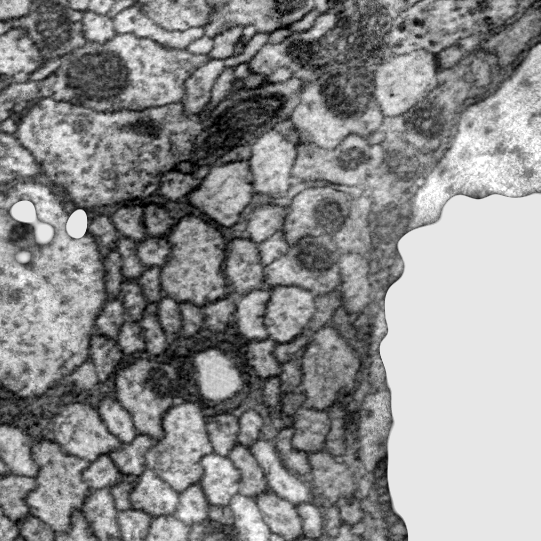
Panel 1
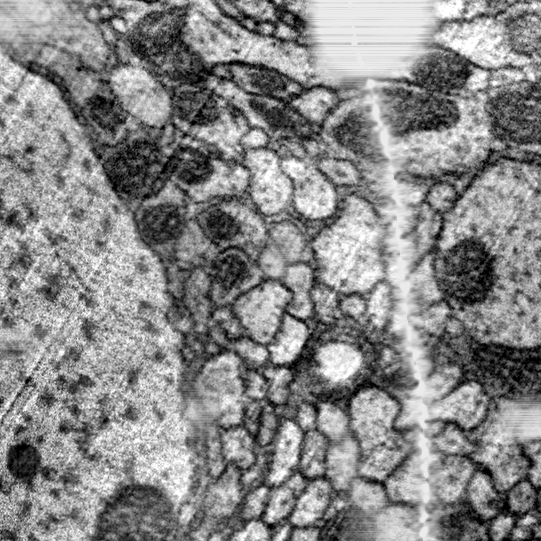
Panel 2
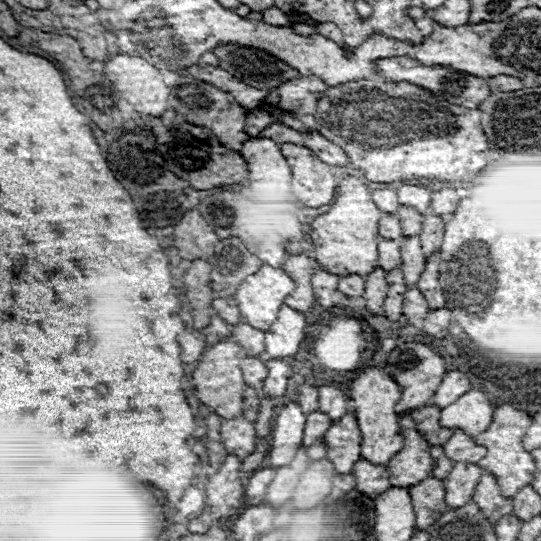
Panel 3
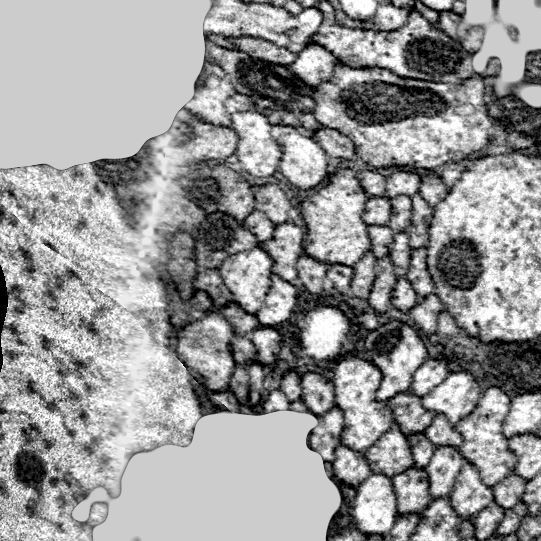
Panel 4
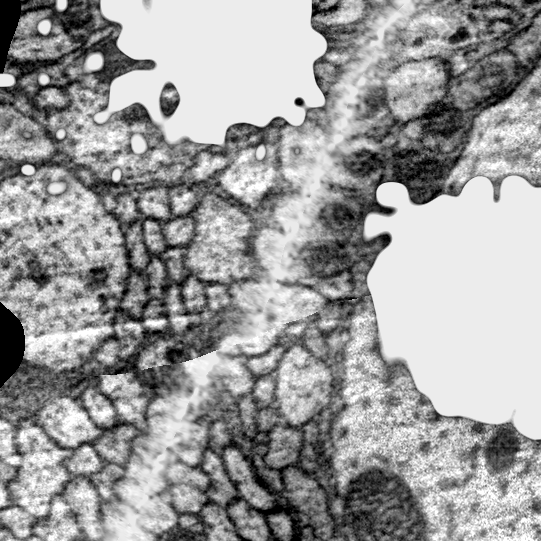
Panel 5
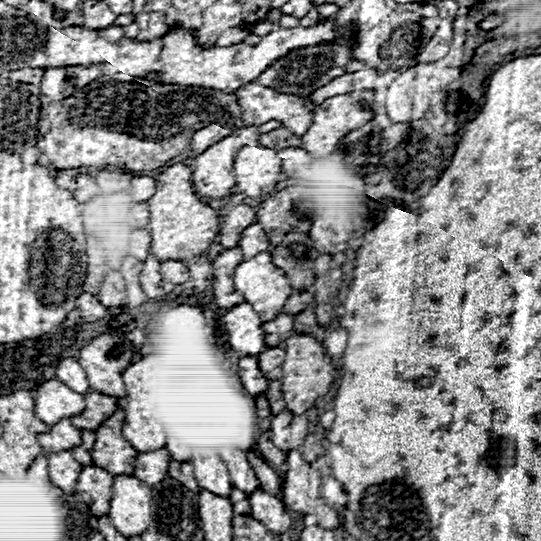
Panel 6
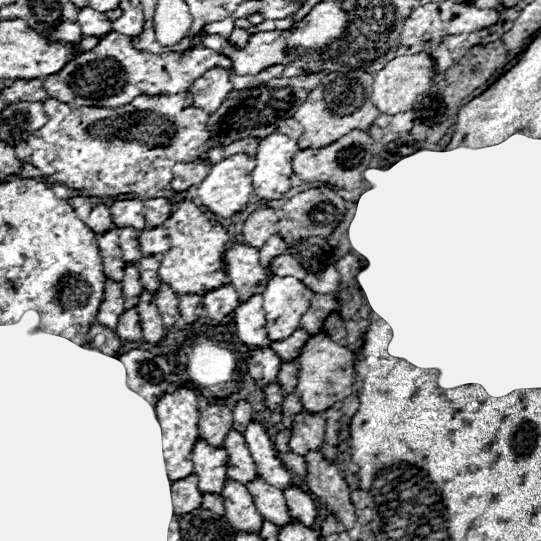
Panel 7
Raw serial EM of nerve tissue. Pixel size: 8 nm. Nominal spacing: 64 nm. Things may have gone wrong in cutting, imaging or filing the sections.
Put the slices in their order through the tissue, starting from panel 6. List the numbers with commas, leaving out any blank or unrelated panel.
6, 3, 2, 4, 7, 5, 1

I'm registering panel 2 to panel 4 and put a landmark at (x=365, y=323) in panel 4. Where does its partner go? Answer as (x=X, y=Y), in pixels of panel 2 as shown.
(x=378, y=358)

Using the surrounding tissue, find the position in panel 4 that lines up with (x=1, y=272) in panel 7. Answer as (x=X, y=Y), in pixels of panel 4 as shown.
(x=529, y=248)

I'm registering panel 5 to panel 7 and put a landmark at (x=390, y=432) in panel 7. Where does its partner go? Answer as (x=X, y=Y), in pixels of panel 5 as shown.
(x=365, y=447)

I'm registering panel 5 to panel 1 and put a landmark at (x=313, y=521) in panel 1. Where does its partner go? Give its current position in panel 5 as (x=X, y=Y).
(x=288, y=536)

